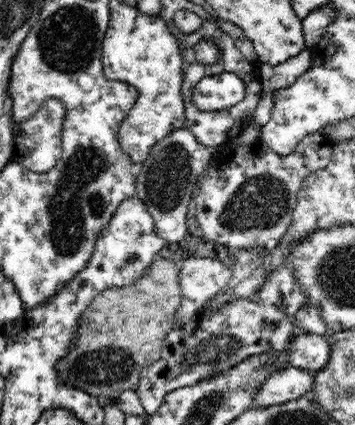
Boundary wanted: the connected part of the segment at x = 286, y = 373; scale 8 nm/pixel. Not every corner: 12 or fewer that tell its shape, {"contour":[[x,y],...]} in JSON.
{"contour":[[289,365],[263,381],[253,407],[309,396],[311,372]]}

